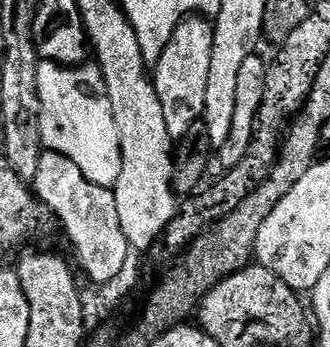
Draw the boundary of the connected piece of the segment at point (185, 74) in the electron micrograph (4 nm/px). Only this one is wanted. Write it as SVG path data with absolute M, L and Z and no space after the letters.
M205 17L184 18L172 32L172 40L152 66L154 91L164 108L164 124L168 124L171 139L179 140L204 112L204 95L208 89L208 68L212 64L213 25Z

